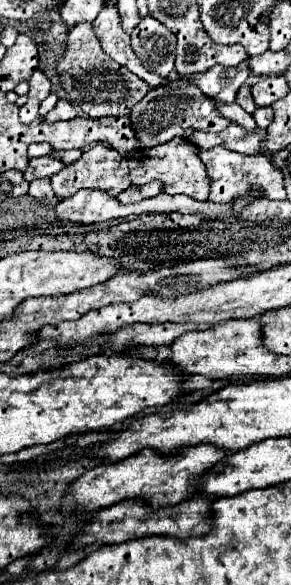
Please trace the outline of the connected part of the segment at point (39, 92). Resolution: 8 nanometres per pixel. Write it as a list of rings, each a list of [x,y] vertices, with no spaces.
[[[36,70],[36,72],[32,74],[32,78],[28,80],[28,84],[30,84],[28,96],[30,96],[30,98],[36,98],[36,100],[44,100],[44,98],[50,94],[50,88],[52,88],[50,80],[46,78],[46,74],[44,74],[42,70]]]

